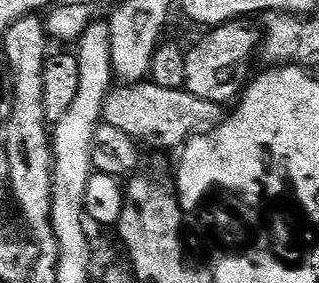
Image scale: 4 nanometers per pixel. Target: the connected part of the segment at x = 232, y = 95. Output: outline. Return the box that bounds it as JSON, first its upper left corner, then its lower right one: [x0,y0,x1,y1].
[185,22,261,106]

